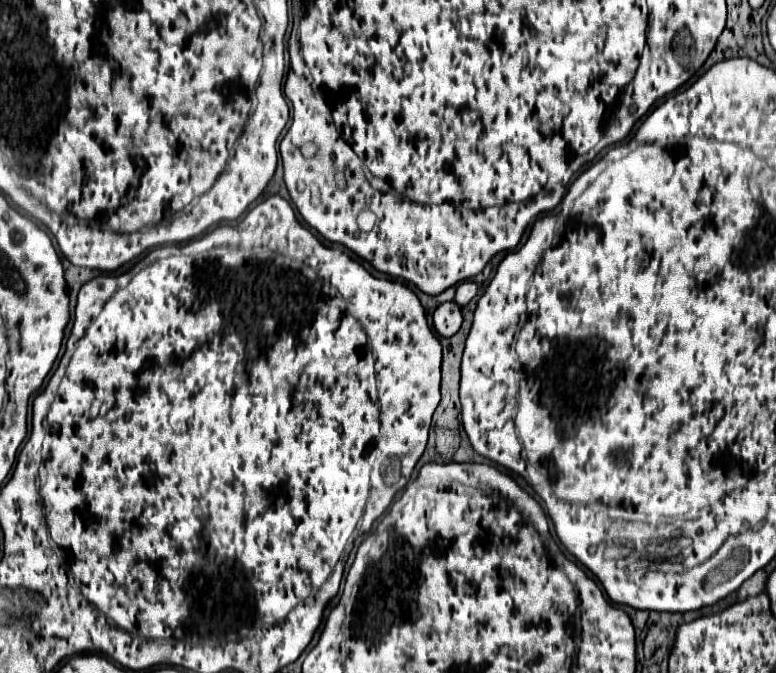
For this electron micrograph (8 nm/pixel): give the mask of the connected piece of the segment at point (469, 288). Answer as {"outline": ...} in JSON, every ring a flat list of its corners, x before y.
{"outline":[[462,282,456,290,456,298,454,302,460,306,466,306,474,296,478,294,478,284,476,282]]}

